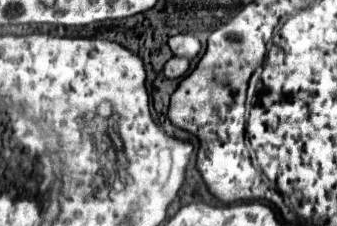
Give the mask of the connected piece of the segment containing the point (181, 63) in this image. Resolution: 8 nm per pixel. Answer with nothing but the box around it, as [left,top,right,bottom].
[164,57,190,79]

